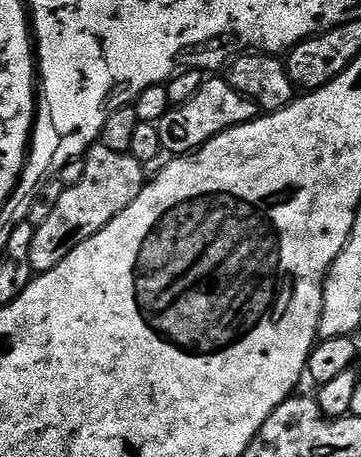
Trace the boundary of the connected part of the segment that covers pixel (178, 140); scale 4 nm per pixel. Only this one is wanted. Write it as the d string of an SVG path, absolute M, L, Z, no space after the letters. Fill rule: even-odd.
M215 75L204 80L201 91L180 105L172 105L167 114L157 122L161 131L161 143L164 150L171 155L186 155L200 149L209 139L221 135L238 125L254 121L261 110L253 99L241 95L222 76Z

